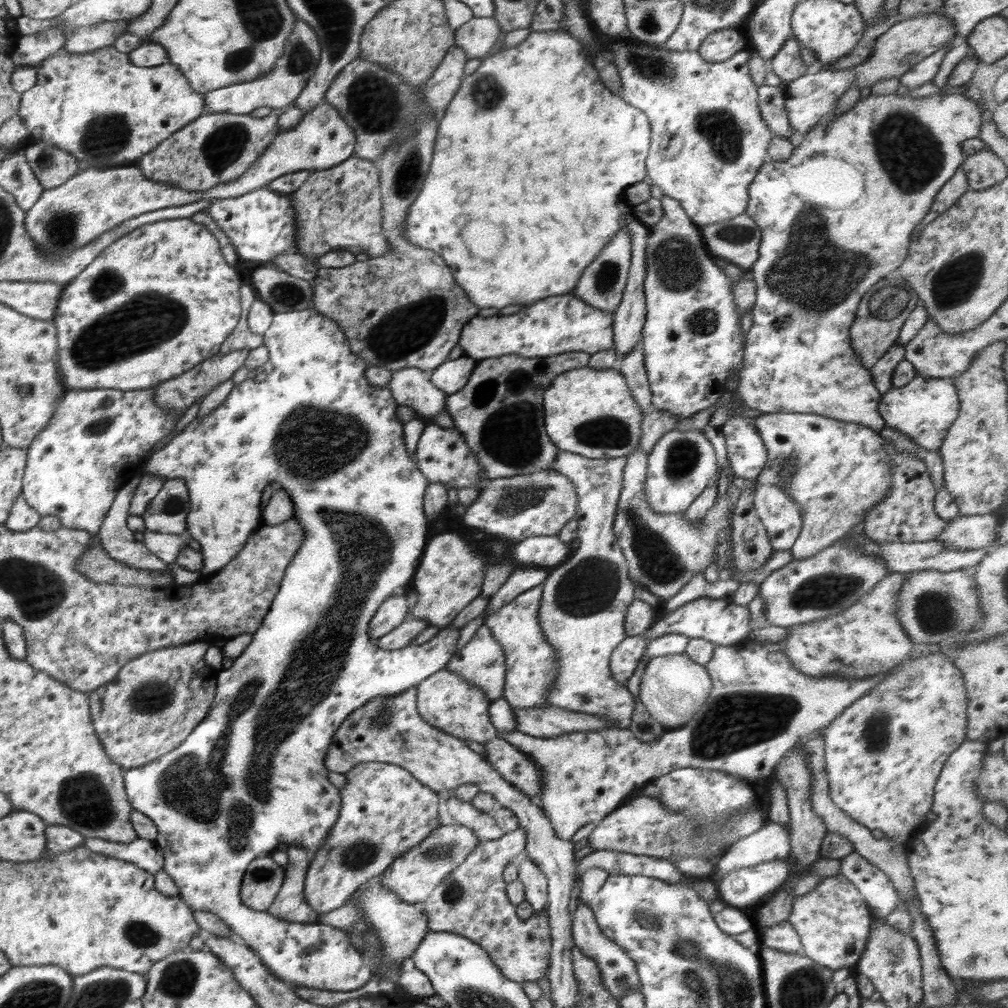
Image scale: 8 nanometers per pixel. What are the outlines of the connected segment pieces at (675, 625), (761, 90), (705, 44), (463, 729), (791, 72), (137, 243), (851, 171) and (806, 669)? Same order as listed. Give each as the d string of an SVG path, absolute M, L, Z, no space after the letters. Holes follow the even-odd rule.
M760 593L747 606L735 605L731 598L701 598L687 602L684 606L676 608L670 614L666 614L662 620L658 620L644 632L646 640L654 640L663 634L678 633L690 639L706 639L717 646L734 646L735 643L742 643L747 638L747 633L752 628L752 623L757 627L764 624L764 599Z
M763 84L758 86L759 111L764 122L773 135L788 139L794 133L792 130L782 90L776 86Z
M723 29L710 34L699 46L702 59L707 62L724 62L734 53L744 50L748 41L747 34L740 34L735 29Z
M444 668L419 682L416 688L417 711L430 726L435 726L461 741L470 740L476 744L484 744L497 737L497 730L492 726L488 714L490 700L478 687L459 677L459 674Z
M794 37L788 38L773 56L769 69L784 82L806 75L808 67L800 57L801 48L801 44L796 42Z
M191 217L177 218L150 223L139 224L132 232L112 242L90 263L70 284L63 287L63 291L55 310L53 321L58 330L58 363L62 383L66 389L98 389L111 388L118 390L140 390L154 387L162 381L176 378L179 374L194 368L218 354L221 344L234 330L240 316L240 293L242 278L234 267L231 267L223 257L216 237L204 226L194 222Z
M947 90L943 95L934 94L922 99L912 99L909 96L898 97L896 94L870 94L866 99L859 100L840 117L834 117L834 112L825 117L823 121L806 133L806 137L792 151L788 160L765 162L758 169L754 180L748 185L749 199L745 210L745 213L760 227L762 238L758 260L749 270L756 285L756 300L752 310L753 323L746 336L743 365L739 371L737 384L737 392L742 404L768 414L819 414L839 421L863 424L878 432L884 425L887 425L907 434L919 447L929 451L939 450L959 411L960 401L953 383L954 378L925 379L917 374L906 386L892 387L882 396L874 386L870 370L865 369L865 366L859 362L857 354L854 354L851 349L849 329L856 318L862 297L876 283L891 276L906 260L912 231L930 210L934 197L940 188L954 176L954 173L965 161L961 143L979 136L982 121L983 108L959 90ZM804 332L814 334L812 342L802 340Z
M892 572L883 578L868 594L865 594L858 602L855 602L846 611L830 617L818 619L812 623L793 625L789 628L789 635L778 644L783 653L788 657L787 661L800 672L811 677L838 677L843 679L863 679L873 677L880 673L892 670L903 664L909 658L914 643L902 630L902 623L898 623L897 594L902 585L905 585L907 576L902 572Z

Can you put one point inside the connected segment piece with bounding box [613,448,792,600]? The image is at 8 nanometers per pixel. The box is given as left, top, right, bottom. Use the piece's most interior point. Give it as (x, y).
(664, 552)

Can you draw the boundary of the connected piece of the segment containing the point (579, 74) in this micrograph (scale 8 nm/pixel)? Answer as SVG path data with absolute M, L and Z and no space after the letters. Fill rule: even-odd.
M532 31L522 44L497 49L492 56L484 58L474 74L463 78L460 88L448 104L438 128L430 174L426 175L424 188L421 188L410 205L403 233L412 244L441 256L453 271L457 285L479 309L502 309L512 304L528 306L548 297L571 293L586 271L586 266L590 266L607 242L621 229L621 204L626 199L626 190L644 180L647 175L645 162L651 142L651 126L646 114L630 106L621 95L606 90L599 76L596 68L589 62L585 47L578 40L563 32ZM482 236L490 238L490 248L486 246Z

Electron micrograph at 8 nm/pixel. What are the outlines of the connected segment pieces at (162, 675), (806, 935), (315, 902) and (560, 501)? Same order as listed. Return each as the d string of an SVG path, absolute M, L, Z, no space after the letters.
M200 640L141 654L140 657L133 658L133 660L130 661L130 666L126 666L126 670L122 670L122 674L117 674L118 678L116 678L116 680L109 682L110 686L102 685L102 690L93 690L92 693L89 693L89 710L91 718L93 719L93 726L97 731L98 738L101 739L101 742L104 744L106 755L108 755L114 763L118 763L124 770L148 765L160 756L174 750L192 732L192 729L206 718L215 697L217 676L221 671L204 662L204 653L207 651L209 645L208 641Z
M840 873L822 879L815 889L794 899L787 918L801 938L803 954L832 972L860 961L873 921L872 910L859 890Z
M362 762L344 775L345 785L341 789L341 809L337 821L329 830L321 849L311 858L305 876L303 893L306 902L318 914L344 906L359 888L364 888L374 876L380 877L395 858L418 846L433 830L441 827L438 817L440 798L437 793L418 782L413 774L401 766Z
M554 469L496 478L479 492L478 499L466 508L464 524L514 542L531 536L554 536L576 515L576 490L565 474Z

